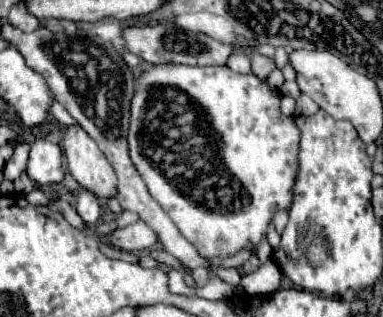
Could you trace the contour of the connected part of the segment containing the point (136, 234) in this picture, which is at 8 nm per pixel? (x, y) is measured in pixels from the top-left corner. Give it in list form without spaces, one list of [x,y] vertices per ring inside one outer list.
[[[136,221],[110,235],[110,245],[132,253],[154,249],[156,243],[158,243],[158,235],[144,221]]]

